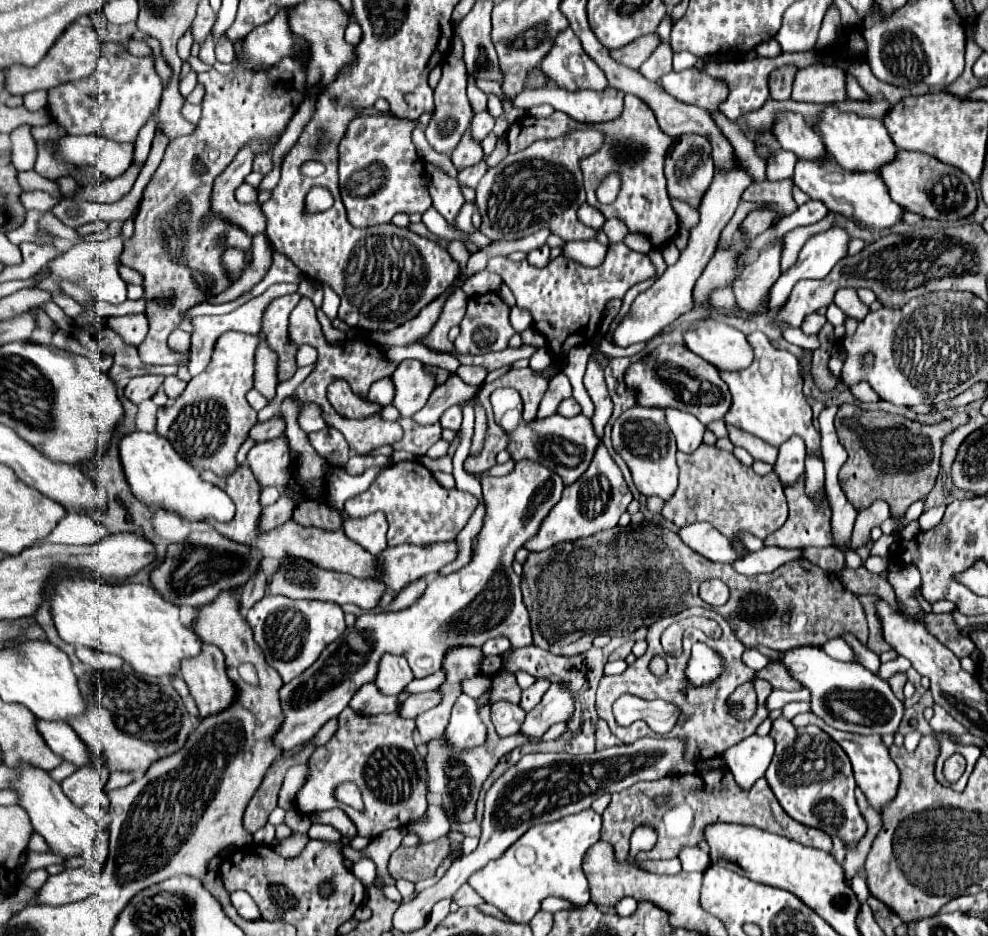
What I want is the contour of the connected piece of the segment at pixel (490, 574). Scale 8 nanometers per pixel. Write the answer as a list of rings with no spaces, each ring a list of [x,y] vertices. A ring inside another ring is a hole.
[[[519,460],[515,470],[503,478],[483,478],[481,486],[487,514],[473,560],[455,574],[431,580],[423,596],[405,610],[361,614],[351,628],[323,650],[319,662],[315,662],[311,670],[305,670],[299,678],[285,684],[281,688],[285,722],[279,736],[275,736],[277,746],[291,750],[313,738],[327,720],[341,714],[363,684],[375,682],[383,654],[407,658],[415,678],[425,678],[441,670],[447,650],[453,650],[455,646],[481,648],[487,640],[497,636],[509,638],[513,648],[533,644],[529,614],[521,600],[519,576],[513,572],[511,564],[515,552],[537,534],[543,518],[561,500],[565,486],[557,474],[531,460]],[[501,610],[513,612],[507,612],[501,618]]]

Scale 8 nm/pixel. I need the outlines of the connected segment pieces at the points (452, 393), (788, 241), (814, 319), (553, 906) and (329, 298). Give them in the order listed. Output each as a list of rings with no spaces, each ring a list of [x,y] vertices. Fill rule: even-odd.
[[[449,376],[447,382],[435,388],[427,406],[419,414],[415,414],[413,420],[419,424],[435,424],[449,406],[471,400],[477,392],[479,392],[479,386],[469,386],[459,376]]]
[[[829,212],[823,220],[811,224],[811,226],[803,226],[803,228],[795,228],[791,232],[787,232],[783,236],[783,256],[781,256],[781,270],[789,270],[793,266],[793,258],[797,258],[801,246],[807,242],[807,238],[811,234],[821,232],[823,228],[829,228],[831,222],[835,220],[835,212]]]
[[[809,314],[809,316],[805,318],[801,330],[803,330],[805,334],[817,334],[817,332],[823,328],[825,322],[827,322],[825,316],[821,316],[821,314]]]
[[[545,898],[543,900],[543,906],[541,906],[545,912],[559,912],[559,910],[567,910],[567,908],[583,908],[583,906],[579,906],[579,904],[573,904],[573,902],[569,902],[569,900],[565,900],[565,898]]]
[[[323,286],[323,292],[325,292],[325,298],[323,298],[321,308],[333,320],[333,318],[337,318],[337,310],[339,310],[339,296],[327,286]]]

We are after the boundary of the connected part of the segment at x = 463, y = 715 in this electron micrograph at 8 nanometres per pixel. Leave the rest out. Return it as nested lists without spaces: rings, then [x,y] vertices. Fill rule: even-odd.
[[[489,692],[477,700],[478,704],[466,694],[461,694],[457,698],[445,730],[445,742],[451,748],[461,752],[461,750],[473,750],[475,746],[483,746],[487,738],[487,728],[478,714],[478,708],[489,699]]]

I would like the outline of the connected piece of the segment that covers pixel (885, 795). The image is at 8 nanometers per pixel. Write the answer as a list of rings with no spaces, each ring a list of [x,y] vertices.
[[[805,712],[805,714],[797,714],[793,720],[791,720],[797,728],[799,726],[807,726],[807,724],[817,724],[821,730],[825,730],[849,756],[851,764],[853,764],[853,772],[855,772],[855,782],[857,786],[865,792],[867,800],[871,802],[873,808],[877,810],[883,810],[885,804],[889,804],[893,798],[895,798],[895,790],[899,786],[899,770],[895,766],[895,762],[891,760],[889,756],[889,750],[887,746],[883,744],[881,736],[873,734],[873,736],[861,736],[861,734],[851,734],[851,732],[841,732],[841,730],[835,730],[831,726],[827,726],[821,718],[817,718],[813,712]]]

